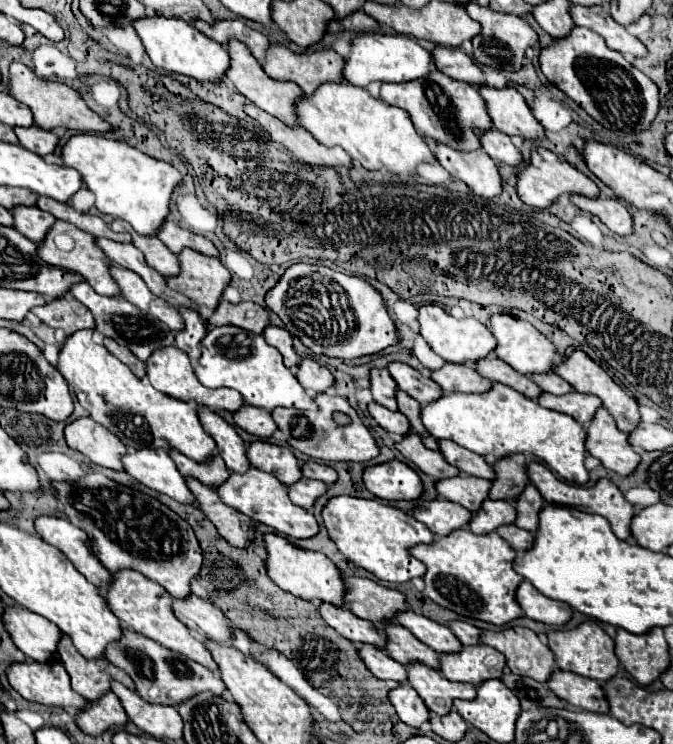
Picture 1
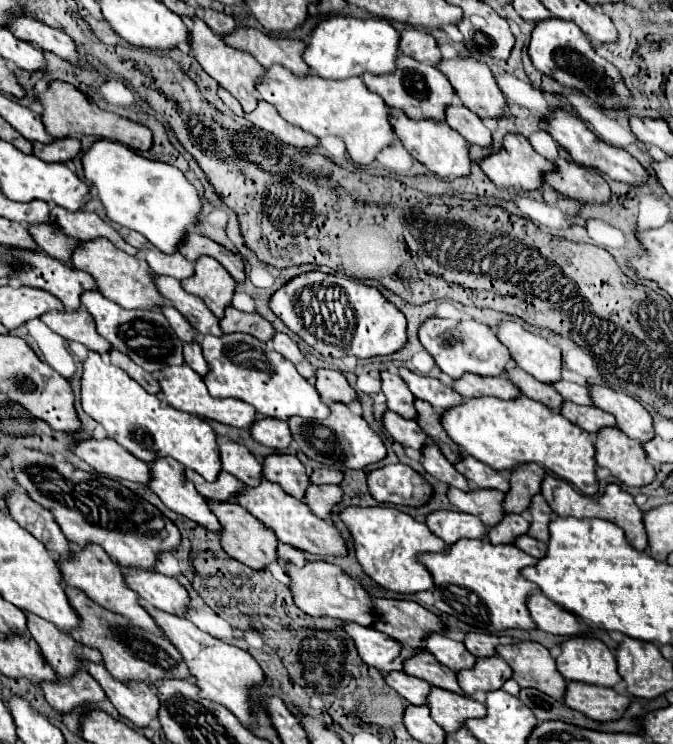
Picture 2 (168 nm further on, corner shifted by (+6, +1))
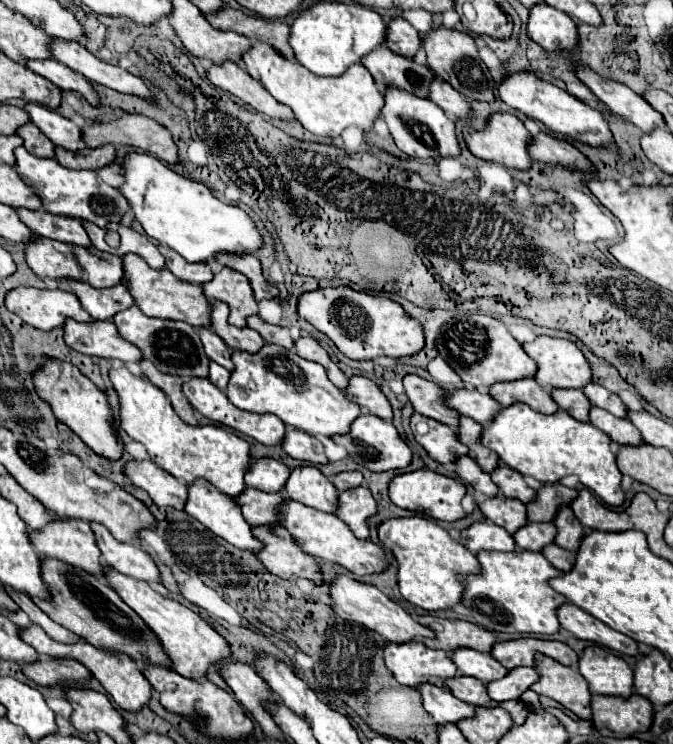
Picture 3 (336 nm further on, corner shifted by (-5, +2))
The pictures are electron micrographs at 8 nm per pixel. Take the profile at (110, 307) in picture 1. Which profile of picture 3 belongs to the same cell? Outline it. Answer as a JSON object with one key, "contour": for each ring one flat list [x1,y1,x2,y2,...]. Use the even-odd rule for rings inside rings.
{"contour":[[133,305,127,311,121,311,113,317,113,323,117,325,119,333,137,345,145,359,153,361,155,367,163,373,169,375,179,375,179,377,207,377,209,375,209,359,203,351,203,343,199,339,199,331,183,321,165,321,165,319,153,319,143,315,143,311]]}

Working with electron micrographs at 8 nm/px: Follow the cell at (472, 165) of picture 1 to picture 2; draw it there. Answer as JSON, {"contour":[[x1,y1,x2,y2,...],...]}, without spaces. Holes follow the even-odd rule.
{"contour":[[390,110,390,118,392,118,390,124,392,124,398,140,430,172,434,172,436,176,442,176,442,178,468,178,470,176,472,160,468,154,468,142,456,130,452,130,448,124,434,122,434,120,416,122,398,110]]}

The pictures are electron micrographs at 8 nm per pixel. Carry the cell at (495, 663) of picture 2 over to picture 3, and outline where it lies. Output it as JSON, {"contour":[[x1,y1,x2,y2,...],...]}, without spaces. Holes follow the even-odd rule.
{"contour":[[517,667,515,671,509,671,503,679,487,683,489,697,493,701,509,701,515,697,521,697,533,683,539,681,539,673,531,667]]}

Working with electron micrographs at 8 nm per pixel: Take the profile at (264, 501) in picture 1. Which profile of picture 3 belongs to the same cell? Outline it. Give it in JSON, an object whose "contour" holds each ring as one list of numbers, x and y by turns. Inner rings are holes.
{"contour":[[287,499,281,507,281,523,283,527,297,539,297,543,313,557,323,559,323,561,333,561,341,567,345,567,347,571,355,573,355,575,373,575,373,573,383,573,389,567,389,561,385,557,383,547,371,543,371,541,363,541,357,539,351,529,333,513,323,513,323,511,315,511,311,507,303,507,301,503,295,503,291,499]]}

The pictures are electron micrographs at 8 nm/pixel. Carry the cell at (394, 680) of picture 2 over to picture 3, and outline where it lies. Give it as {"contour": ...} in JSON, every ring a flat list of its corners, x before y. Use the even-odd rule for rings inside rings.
{"contour":[[423,685,423,687,417,687,417,689,423,697,425,711,433,717,433,721,437,725,459,723,461,719,475,717,475,707,459,701,447,689,439,689,435,685]]}

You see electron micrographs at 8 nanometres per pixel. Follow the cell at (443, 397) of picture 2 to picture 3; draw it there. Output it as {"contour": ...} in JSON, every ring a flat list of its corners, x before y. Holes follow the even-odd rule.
{"contour":[[457,389,449,393,447,403,455,407,461,415,467,415,475,421,491,423,495,415,503,409,489,393,479,393,477,389]]}

